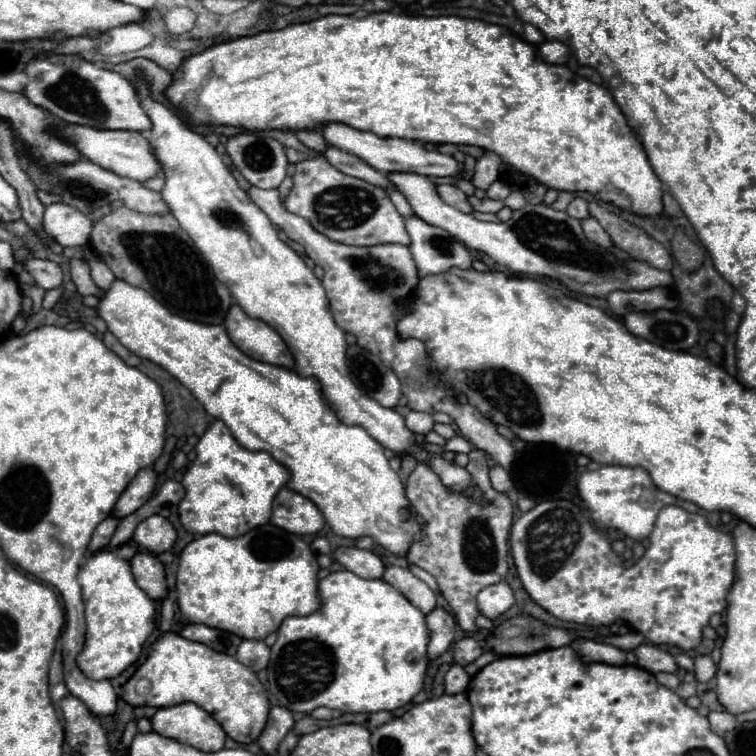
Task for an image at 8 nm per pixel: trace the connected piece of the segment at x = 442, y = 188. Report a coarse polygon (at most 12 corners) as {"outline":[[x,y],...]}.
{"outline":[[440,184],[438,194],[446,204],[466,214],[474,212],[468,196],[452,184]]}

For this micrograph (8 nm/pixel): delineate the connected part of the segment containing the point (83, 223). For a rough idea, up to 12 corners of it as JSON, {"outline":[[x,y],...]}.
{"outline":[[56,202],[44,230],[60,246],[86,246],[92,222]]}

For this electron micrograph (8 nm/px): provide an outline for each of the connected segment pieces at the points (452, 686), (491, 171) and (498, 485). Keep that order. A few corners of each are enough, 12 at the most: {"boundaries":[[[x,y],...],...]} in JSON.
{"boundaries":[[[460,664],[448,670],[448,694],[466,692],[470,676]],[[486,152],[476,162],[474,188],[488,190],[498,180],[500,158]],[[500,466],[490,468],[492,486],[498,492],[508,492],[510,474]]]}

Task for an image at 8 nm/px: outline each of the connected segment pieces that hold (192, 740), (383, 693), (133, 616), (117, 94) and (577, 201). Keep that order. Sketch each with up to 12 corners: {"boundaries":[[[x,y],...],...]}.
{"boundaries":[[[192,702],[160,708],[152,730],[202,752],[226,740]],[[350,570],[278,628],[270,694],[292,712],[404,708],[426,616]],[[100,550],[80,568],[80,670],[112,680],[154,630],[130,562]],[[78,54],[32,58],[24,96],[58,120],[144,132],[134,86]],[[574,198],[568,206],[568,216],[576,220],[590,218],[588,204]]]}

